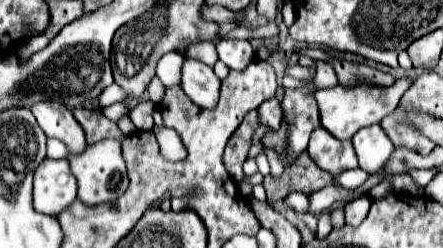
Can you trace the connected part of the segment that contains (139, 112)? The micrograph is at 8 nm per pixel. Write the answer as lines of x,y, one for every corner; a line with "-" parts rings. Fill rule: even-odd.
140,101
130,111
130,119
132,119
132,123
136,125
138,131
152,131
152,127
154,127
154,119
152,119
154,109
156,109
156,105
152,101

